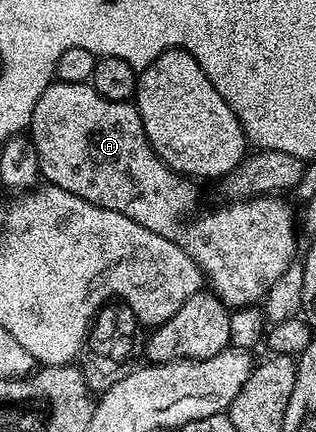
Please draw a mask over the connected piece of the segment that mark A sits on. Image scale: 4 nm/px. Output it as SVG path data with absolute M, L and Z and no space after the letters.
M54 81L50 83L49 88L43 93L43 97L39 97L39 101L35 105L33 116L27 128L27 135L33 140L33 147L37 151L37 170L40 178L46 184L63 189L67 193L75 193L75 197L83 197L83 201L87 201L91 205L99 205L103 209L123 213L123 217L131 217L131 221L151 229L151 233L159 233L159 237L167 237L167 241L179 245L201 267L202 276L207 280L208 290L230 309L260 304L271 289L271 285L275 285L275 281L279 281L279 277L283 277L283 273L287 273L287 269L294 266L293 254L297 251L297 227L293 224L292 209L281 200L284 198L277 195L258 195L256 199L239 199L225 205L229 207L217 207L214 211L209 211L206 215L201 215L198 219L193 219L188 223L189 214L197 207L198 184L179 172L173 171L154 153L153 147L149 144L147 133L143 129L143 121L132 102L107 101L107 97L99 97L99 93L95 93L92 82L62 83Z

